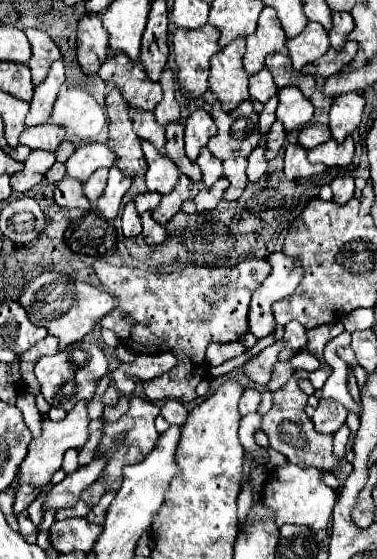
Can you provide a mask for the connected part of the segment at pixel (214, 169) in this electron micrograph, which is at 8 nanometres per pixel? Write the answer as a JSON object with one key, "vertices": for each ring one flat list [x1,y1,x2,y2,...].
{"vertices":[[207,147,201,149,197,163,199,163,201,173,203,173,203,179,201,179,201,181,203,181,207,187,211,187,215,181,219,181,219,179,223,177,223,165,221,165,221,159,213,157,213,155,209,153]]}

